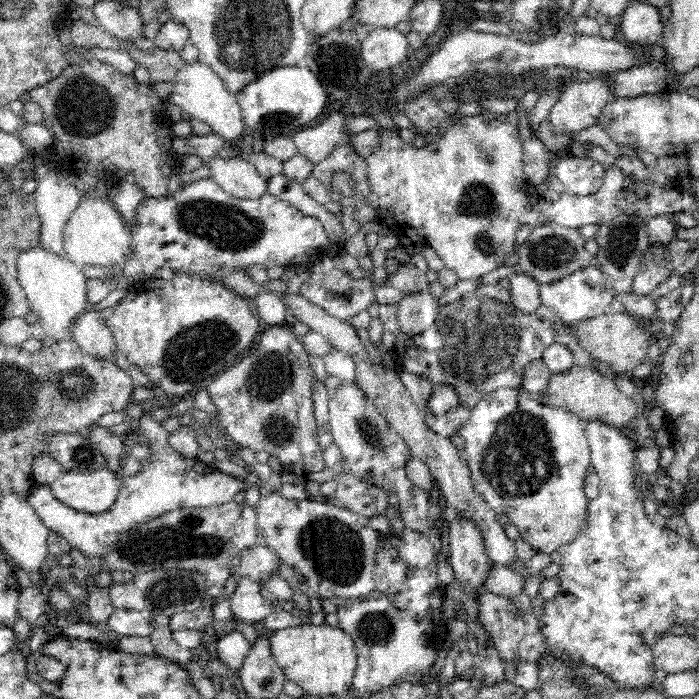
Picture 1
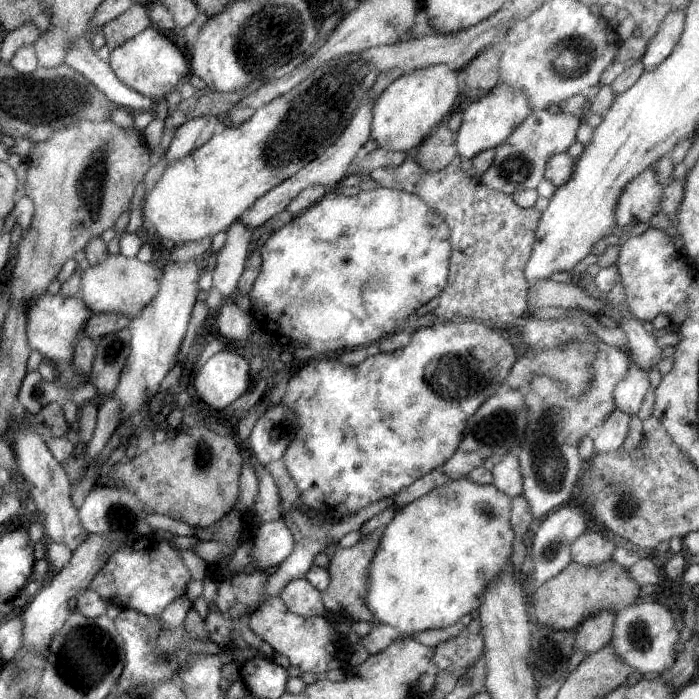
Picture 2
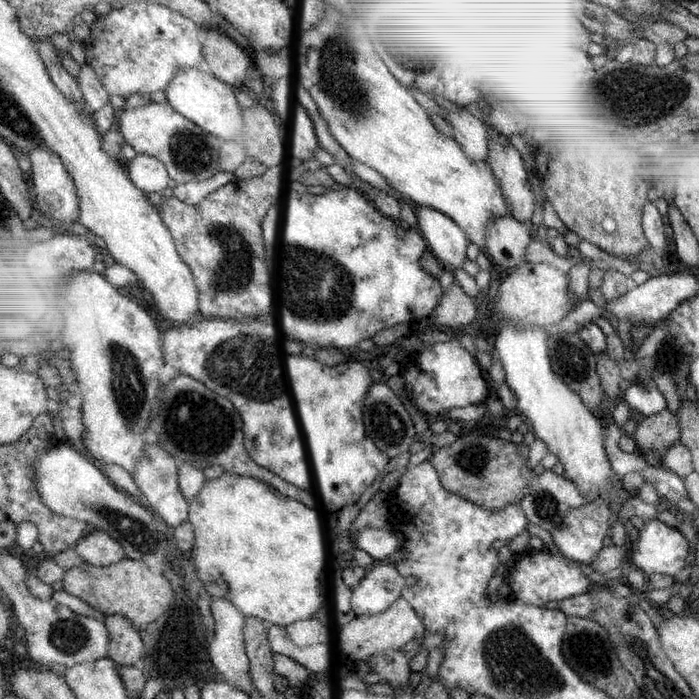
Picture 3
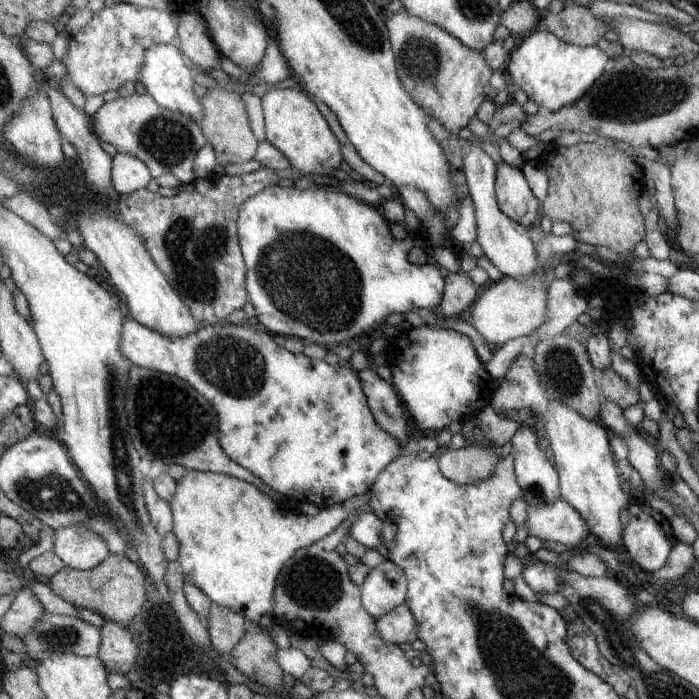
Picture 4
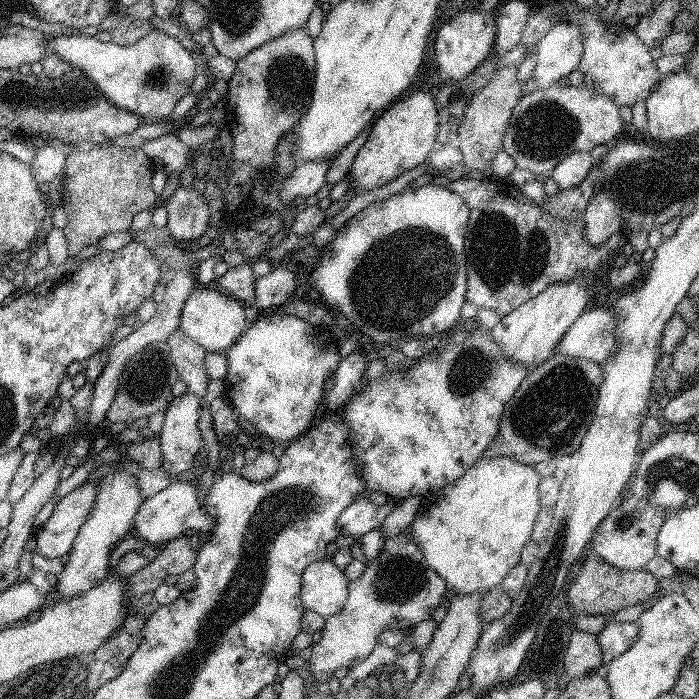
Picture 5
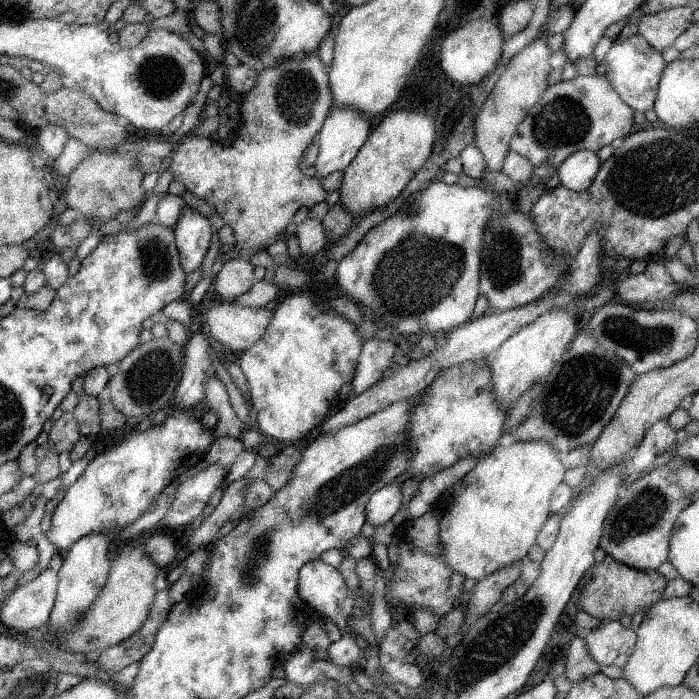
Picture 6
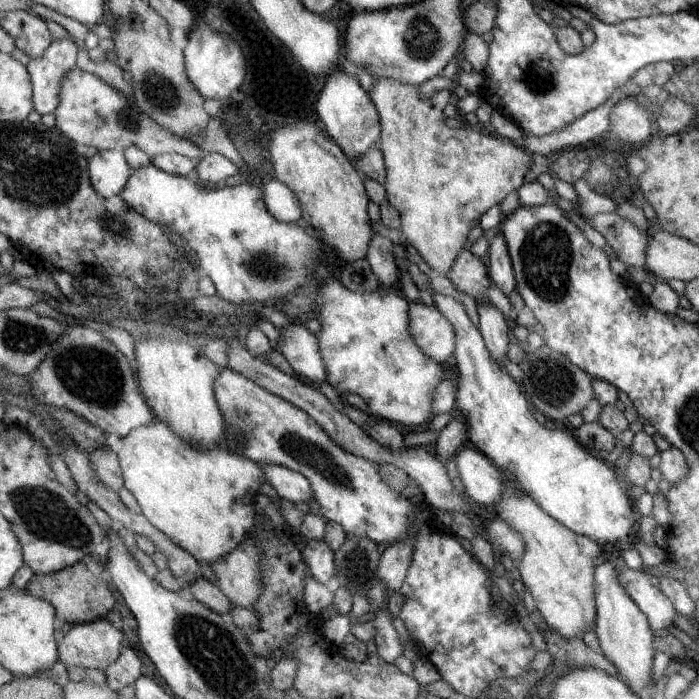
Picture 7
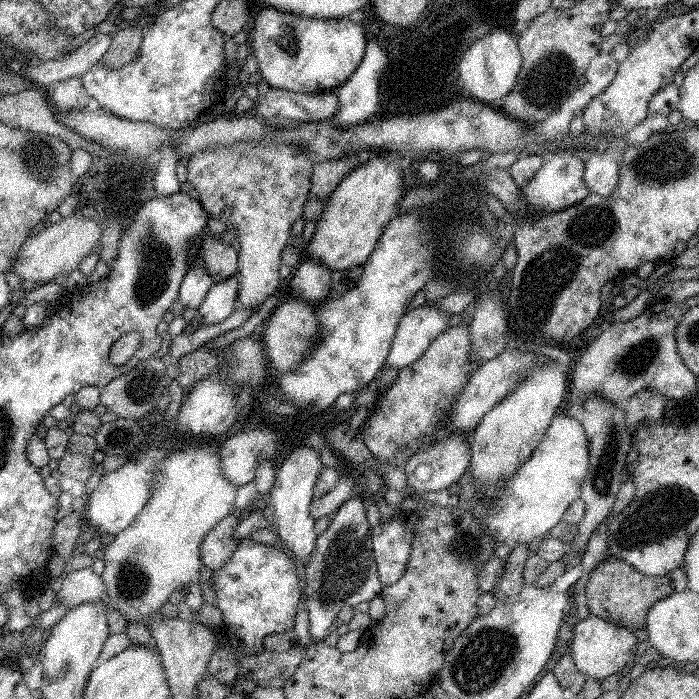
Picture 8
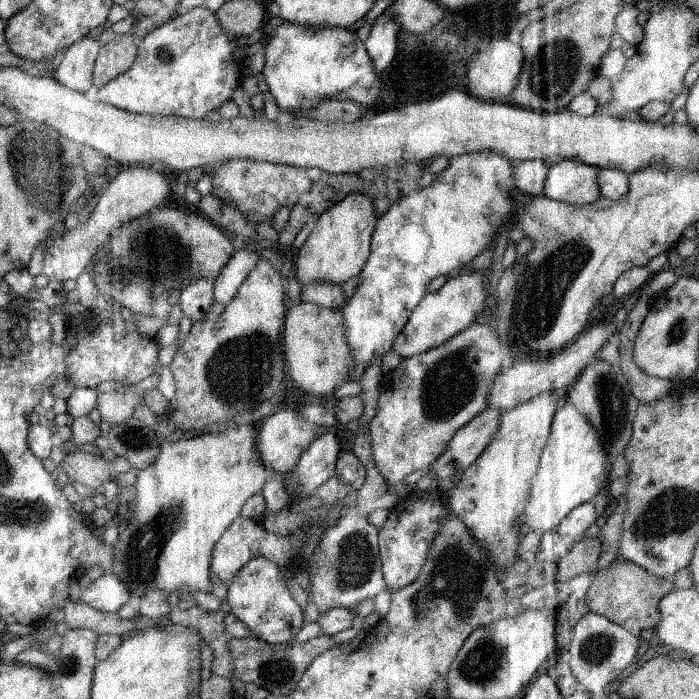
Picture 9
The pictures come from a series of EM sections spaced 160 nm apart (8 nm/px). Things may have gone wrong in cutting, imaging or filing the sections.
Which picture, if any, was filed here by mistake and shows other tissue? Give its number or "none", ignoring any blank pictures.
1

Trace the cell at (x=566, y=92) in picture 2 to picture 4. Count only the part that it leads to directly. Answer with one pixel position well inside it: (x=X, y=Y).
(x=108, y=51)

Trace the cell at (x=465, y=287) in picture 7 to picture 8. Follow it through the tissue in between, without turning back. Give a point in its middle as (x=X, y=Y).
(x=222, y=261)

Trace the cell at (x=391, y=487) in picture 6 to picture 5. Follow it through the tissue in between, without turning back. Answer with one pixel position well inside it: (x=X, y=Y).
(x=363, y=516)

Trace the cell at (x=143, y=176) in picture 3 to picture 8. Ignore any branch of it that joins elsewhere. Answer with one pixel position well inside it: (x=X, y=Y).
(x=602, y=173)

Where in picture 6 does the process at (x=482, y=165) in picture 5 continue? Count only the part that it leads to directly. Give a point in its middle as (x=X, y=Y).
(x=523, y=85)

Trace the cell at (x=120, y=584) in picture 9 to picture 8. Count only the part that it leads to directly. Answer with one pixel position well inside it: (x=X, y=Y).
(x=83, y=586)

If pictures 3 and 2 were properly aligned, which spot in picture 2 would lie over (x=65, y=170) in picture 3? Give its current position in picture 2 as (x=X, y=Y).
(x=643, y=170)

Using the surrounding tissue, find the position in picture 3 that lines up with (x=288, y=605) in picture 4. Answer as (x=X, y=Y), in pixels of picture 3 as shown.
(x=309, y=604)

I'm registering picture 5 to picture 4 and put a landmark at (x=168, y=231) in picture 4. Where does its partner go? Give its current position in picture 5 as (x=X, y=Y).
(x=530, y=231)

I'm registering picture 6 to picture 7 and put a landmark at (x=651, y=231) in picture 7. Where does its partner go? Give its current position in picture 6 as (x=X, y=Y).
(x=47, y=231)

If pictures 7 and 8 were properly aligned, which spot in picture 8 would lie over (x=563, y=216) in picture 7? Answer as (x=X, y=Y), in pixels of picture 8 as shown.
(x=135, y=216)

